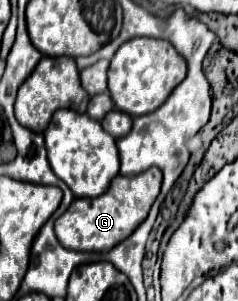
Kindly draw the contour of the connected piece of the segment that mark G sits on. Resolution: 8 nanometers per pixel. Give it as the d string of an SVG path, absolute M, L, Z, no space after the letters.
M152 166L136 176L116 176L106 194L98 198L74 198L70 208L56 220L54 230L60 244L80 252L108 252L112 246L128 238L136 226L148 216L152 202L160 194L162 172Z

